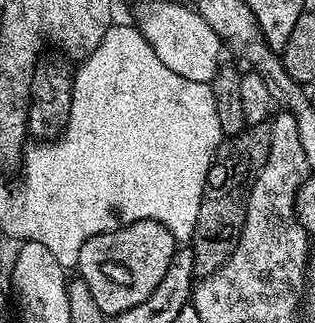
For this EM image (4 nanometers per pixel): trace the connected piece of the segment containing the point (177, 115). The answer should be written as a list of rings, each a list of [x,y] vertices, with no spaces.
[[[129,22],[110,24],[107,34],[103,34],[103,40],[95,46],[95,50],[78,64],[81,65],[78,66],[77,72],[75,68],[71,76],[73,82],[71,112],[65,123],[65,129],[56,137],[57,148],[45,148],[45,224],[41,224],[41,232],[33,232],[33,240],[43,242],[43,246],[47,246],[51,254],[55,254],[57,261],[66,270],[76,265],[83,242],[87,242],[95,234],[114,232],[123,224],[134,224],[136,220],[153,220],[167,229],[177,241],[192,241],[199,218],[201,195],[206,187],[205,179],[209,167],[213,165],[213,156],[223,139],[210,85],[203,82],[187,82],[187,78],[175,74],[175,70],[167,70],[167,66],[159,62],[155,50],[151,50],[147,38],[143,38],[140,28]]]

